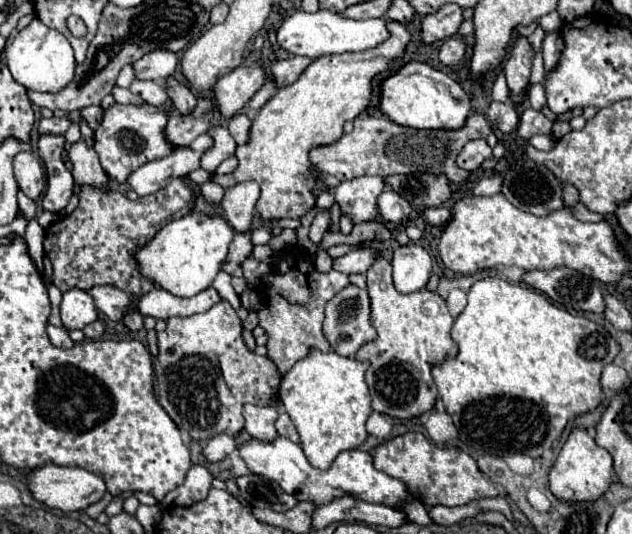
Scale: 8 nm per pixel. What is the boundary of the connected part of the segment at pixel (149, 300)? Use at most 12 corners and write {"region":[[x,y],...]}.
{"region":[[161,288],[137,300],[143,316],[167,320],[205,312],[221,296],[215,288],[177,298]]}

